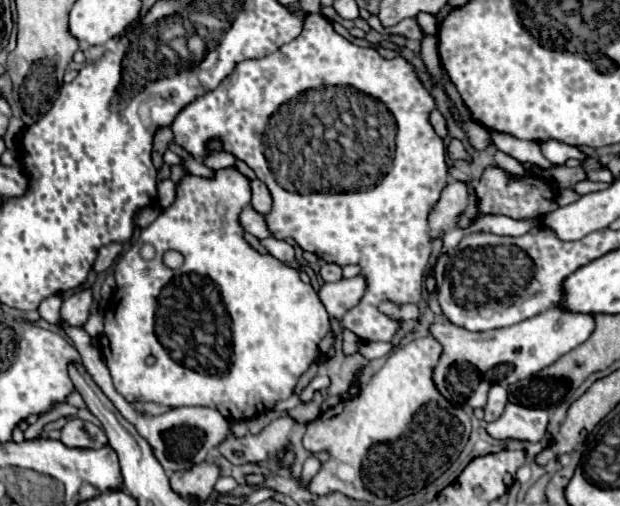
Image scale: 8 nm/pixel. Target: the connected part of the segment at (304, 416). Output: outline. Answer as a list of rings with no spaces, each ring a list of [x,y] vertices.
[[[315,392],[315,396],[309,402],[299,402],[293,410],[289,410],[287,414],[291,418],[295,418],[299,424],[309,424],[311,420],[315,420],[319,416],[319,406],[323,402],[321,392]]]

